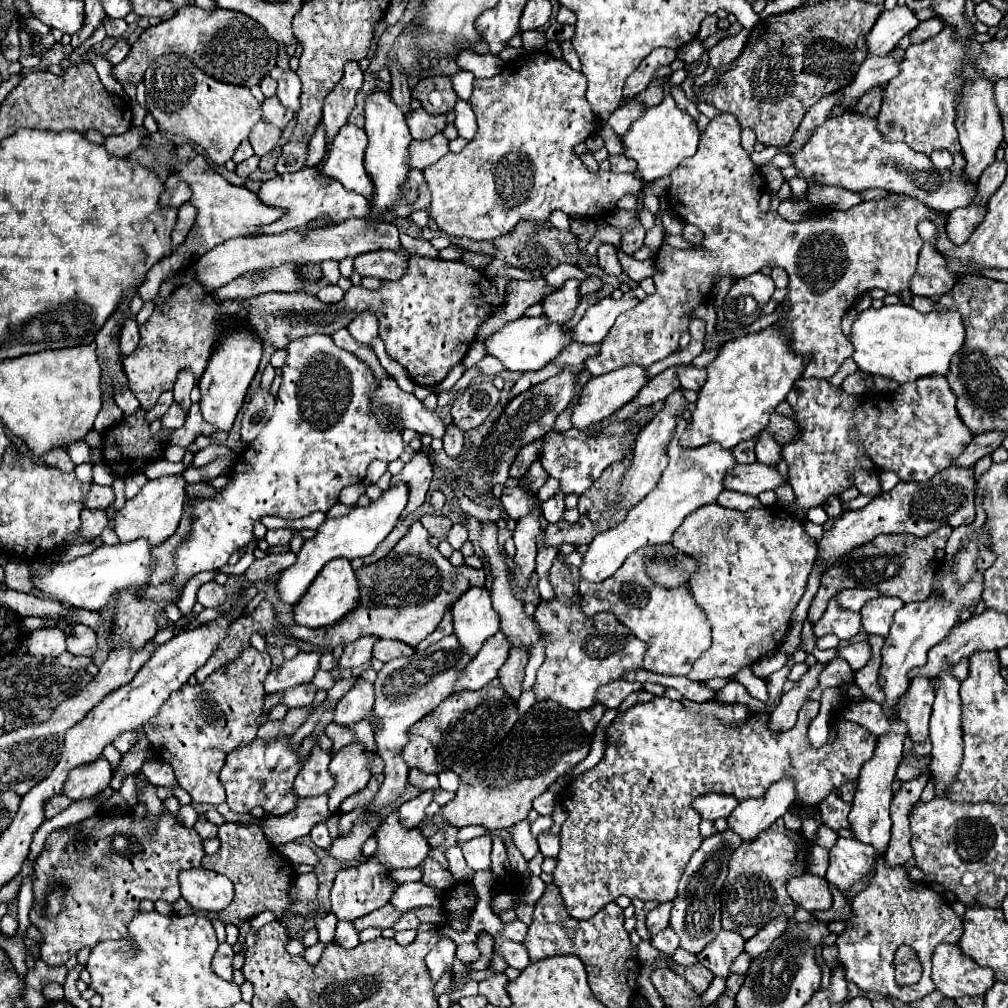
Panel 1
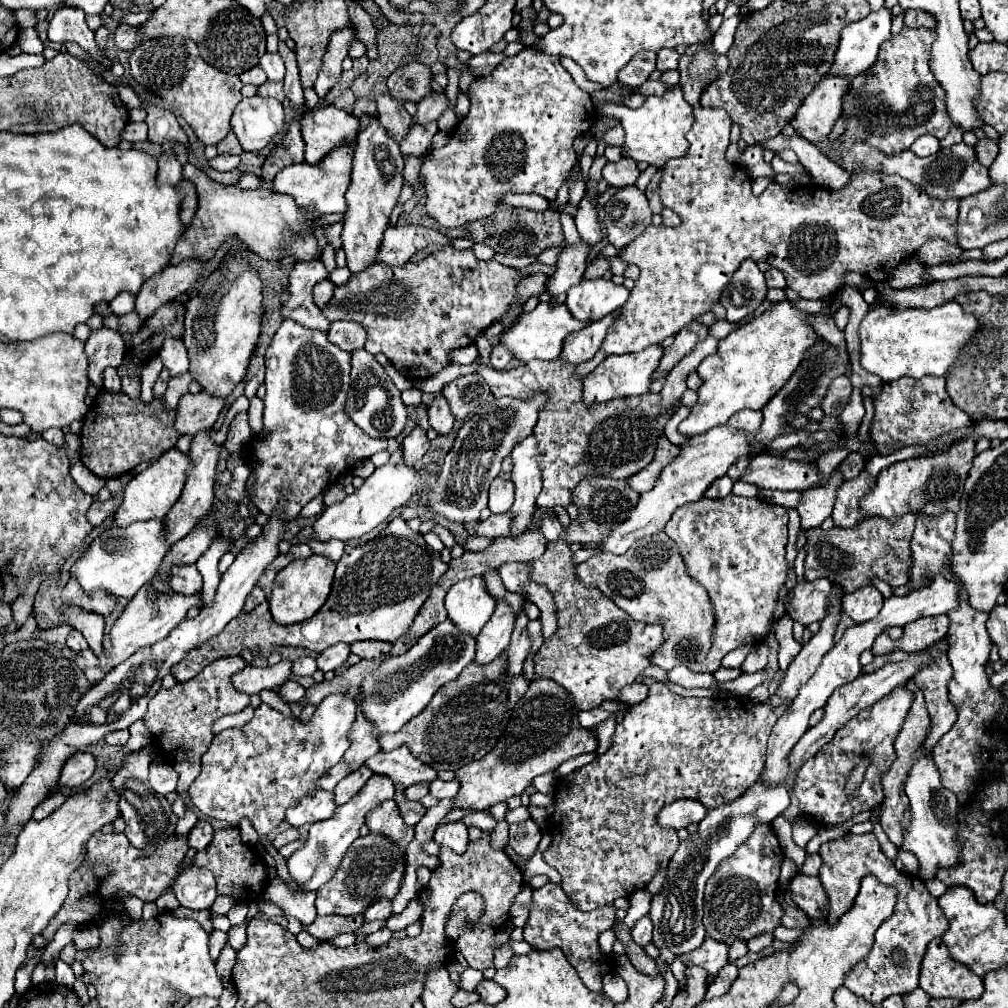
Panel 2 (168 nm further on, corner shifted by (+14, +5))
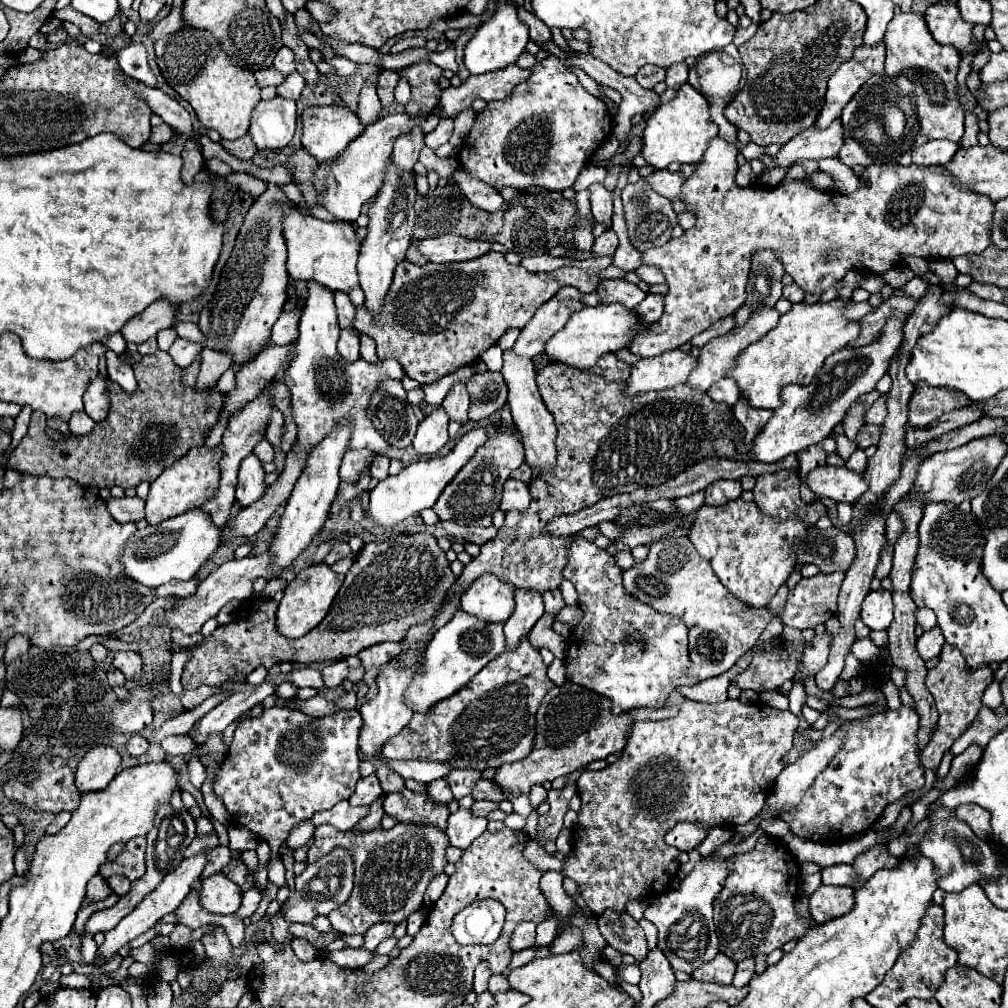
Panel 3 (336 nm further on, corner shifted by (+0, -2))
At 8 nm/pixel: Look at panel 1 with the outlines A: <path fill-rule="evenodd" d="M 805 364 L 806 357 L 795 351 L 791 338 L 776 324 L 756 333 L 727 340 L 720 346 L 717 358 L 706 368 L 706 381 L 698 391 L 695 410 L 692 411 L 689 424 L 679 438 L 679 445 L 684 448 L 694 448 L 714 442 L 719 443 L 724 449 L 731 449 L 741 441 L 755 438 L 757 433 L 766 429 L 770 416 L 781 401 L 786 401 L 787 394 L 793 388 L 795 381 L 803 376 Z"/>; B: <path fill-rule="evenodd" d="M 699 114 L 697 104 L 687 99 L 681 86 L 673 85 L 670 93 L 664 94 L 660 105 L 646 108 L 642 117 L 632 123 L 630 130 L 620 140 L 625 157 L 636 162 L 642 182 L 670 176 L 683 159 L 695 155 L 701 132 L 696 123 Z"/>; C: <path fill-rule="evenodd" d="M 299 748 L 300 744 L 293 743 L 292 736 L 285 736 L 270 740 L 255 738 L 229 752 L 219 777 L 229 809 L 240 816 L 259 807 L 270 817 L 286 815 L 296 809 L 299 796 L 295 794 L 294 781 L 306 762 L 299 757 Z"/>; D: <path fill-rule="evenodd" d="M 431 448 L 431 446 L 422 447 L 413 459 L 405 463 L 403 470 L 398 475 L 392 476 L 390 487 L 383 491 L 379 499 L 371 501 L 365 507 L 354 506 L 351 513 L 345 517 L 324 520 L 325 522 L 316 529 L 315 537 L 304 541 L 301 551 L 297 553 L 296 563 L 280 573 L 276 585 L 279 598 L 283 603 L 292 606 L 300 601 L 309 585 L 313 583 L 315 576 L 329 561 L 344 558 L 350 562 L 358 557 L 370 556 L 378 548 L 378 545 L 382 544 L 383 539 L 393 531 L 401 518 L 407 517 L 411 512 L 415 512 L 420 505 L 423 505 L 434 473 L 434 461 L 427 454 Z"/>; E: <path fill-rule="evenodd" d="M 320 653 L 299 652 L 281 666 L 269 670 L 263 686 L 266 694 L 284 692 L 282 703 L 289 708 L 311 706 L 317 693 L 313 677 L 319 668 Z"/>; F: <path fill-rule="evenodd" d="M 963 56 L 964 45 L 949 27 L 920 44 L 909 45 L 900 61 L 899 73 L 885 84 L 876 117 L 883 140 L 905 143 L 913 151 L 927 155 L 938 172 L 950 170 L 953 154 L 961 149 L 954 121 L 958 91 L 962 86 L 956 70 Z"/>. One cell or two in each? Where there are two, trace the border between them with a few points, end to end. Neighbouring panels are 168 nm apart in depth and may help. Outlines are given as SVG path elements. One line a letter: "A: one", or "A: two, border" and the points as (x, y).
A: one
B: two, border (670, 93), (674, 102), (695, 119)
C: one
D: two, border (390, 485), (402, 481), (407, 486), (407, 502), (401, 513), (402, 517)
E: two, border (311, 682), (294, 684), (283, 691)
F: two, border (952, 154), (942, 147), (936, 148), (927, 155)

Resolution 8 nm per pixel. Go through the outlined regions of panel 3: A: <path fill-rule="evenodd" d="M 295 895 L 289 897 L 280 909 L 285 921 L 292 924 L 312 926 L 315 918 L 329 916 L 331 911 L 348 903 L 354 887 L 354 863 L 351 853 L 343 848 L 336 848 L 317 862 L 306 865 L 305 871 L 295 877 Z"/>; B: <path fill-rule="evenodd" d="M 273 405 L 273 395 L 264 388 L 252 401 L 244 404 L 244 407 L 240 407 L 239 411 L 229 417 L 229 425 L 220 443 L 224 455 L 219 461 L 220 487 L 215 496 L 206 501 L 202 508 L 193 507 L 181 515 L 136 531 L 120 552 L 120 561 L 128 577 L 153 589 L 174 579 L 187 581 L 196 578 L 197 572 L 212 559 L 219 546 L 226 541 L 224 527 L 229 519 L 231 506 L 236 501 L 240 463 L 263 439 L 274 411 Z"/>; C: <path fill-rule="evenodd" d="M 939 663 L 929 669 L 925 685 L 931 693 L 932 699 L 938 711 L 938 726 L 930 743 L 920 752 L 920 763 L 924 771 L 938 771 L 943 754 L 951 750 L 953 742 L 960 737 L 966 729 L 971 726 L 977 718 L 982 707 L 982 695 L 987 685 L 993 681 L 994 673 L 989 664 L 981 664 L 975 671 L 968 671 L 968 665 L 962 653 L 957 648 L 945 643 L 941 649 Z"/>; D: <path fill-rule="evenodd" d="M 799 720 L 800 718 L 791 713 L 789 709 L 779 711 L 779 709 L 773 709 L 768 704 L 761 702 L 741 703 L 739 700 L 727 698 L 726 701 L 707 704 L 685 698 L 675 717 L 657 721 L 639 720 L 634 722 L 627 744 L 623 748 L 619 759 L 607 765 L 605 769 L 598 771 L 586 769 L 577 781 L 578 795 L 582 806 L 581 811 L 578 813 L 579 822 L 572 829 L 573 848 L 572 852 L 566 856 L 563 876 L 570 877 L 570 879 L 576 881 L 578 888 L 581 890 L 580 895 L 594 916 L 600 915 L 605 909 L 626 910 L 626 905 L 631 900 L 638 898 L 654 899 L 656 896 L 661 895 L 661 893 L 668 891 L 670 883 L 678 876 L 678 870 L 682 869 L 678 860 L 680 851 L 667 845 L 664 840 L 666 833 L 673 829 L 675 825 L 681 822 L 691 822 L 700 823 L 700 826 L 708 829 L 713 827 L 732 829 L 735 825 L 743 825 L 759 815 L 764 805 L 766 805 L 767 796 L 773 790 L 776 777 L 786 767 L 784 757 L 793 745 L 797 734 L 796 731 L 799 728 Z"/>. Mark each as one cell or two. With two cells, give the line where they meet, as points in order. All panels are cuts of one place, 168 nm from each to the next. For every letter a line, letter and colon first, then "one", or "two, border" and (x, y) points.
A: one
B: two, border (202, 507), (212, 519), (223, 528)
C: one
D: one

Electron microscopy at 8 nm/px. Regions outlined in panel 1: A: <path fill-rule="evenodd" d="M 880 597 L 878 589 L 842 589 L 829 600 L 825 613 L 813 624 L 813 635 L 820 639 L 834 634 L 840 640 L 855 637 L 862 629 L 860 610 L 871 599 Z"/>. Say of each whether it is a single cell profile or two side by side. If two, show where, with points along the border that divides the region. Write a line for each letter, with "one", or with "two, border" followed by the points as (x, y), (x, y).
A: two, border (835, 596), (835, 600), (842, 608), (859, 612)

